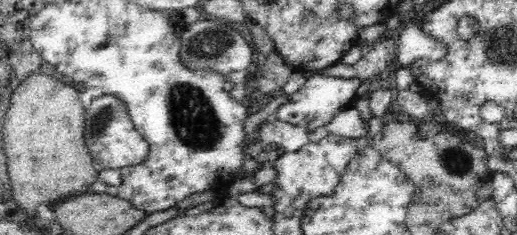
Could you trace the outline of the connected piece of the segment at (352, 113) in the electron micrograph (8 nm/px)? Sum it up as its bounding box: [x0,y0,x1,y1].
[308,107,364,142]

